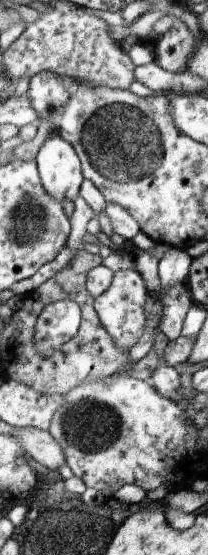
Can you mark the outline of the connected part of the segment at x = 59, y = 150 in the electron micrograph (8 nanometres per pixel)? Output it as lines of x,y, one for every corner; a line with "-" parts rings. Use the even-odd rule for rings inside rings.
54,133
45,140
36,156
41,185
57,202
75,201
84,181
82,165
67,140

